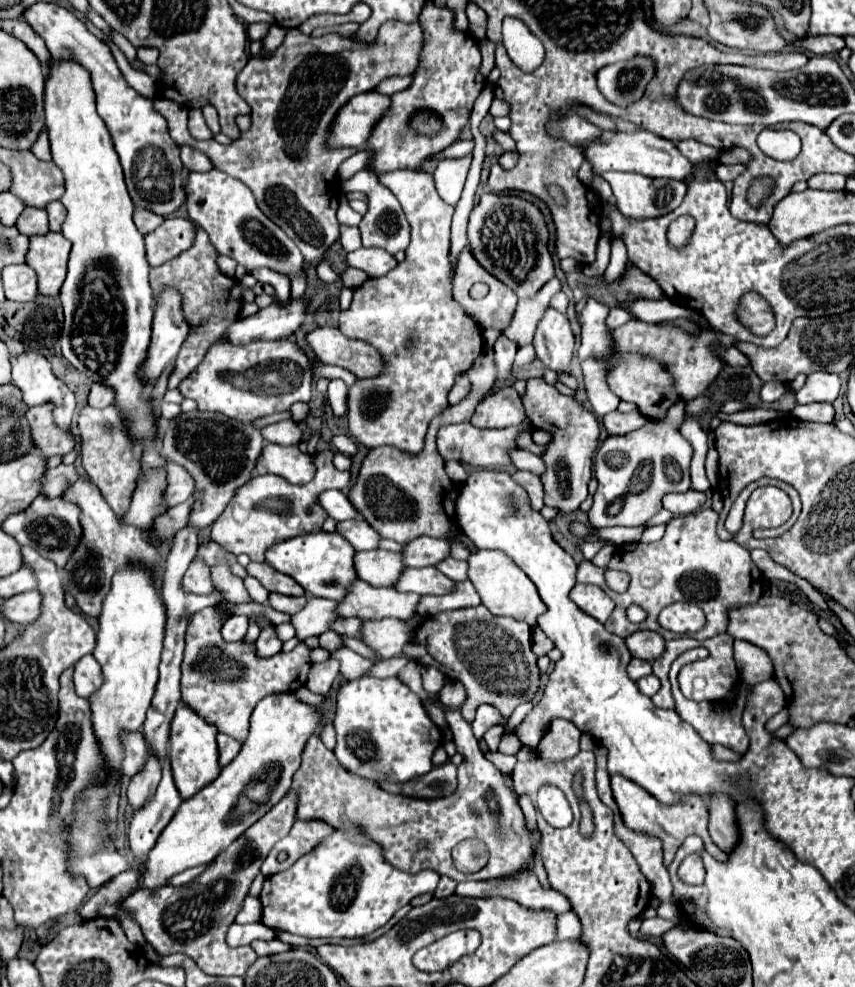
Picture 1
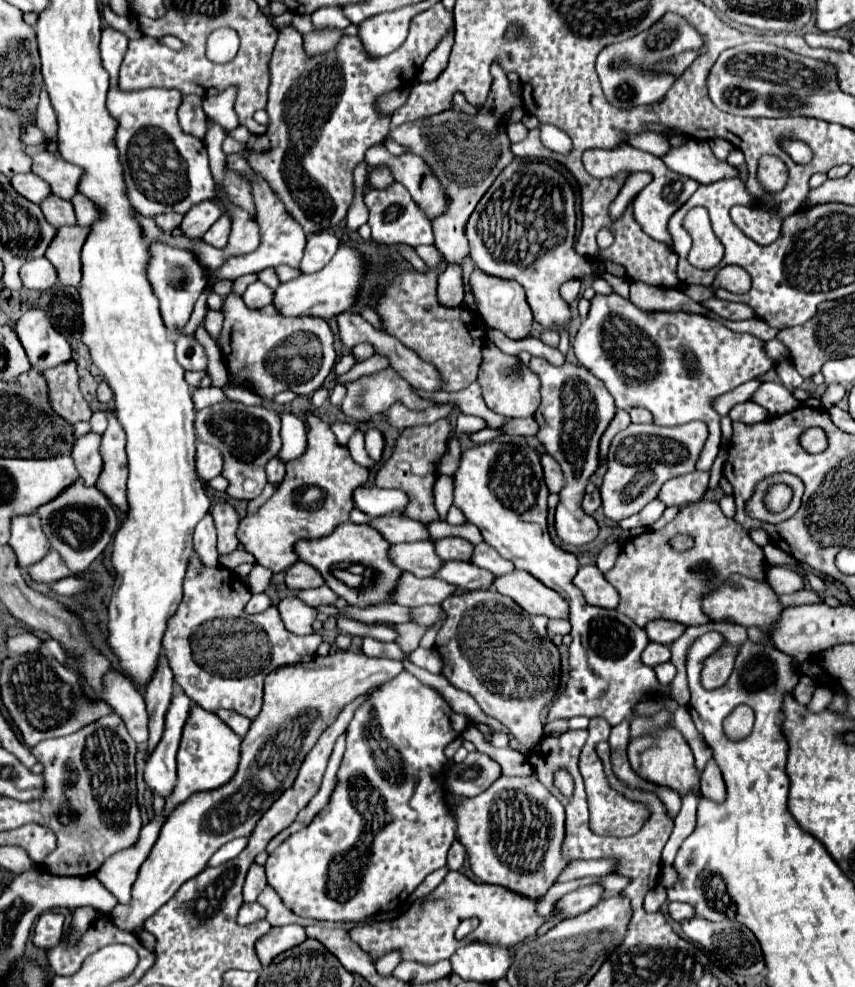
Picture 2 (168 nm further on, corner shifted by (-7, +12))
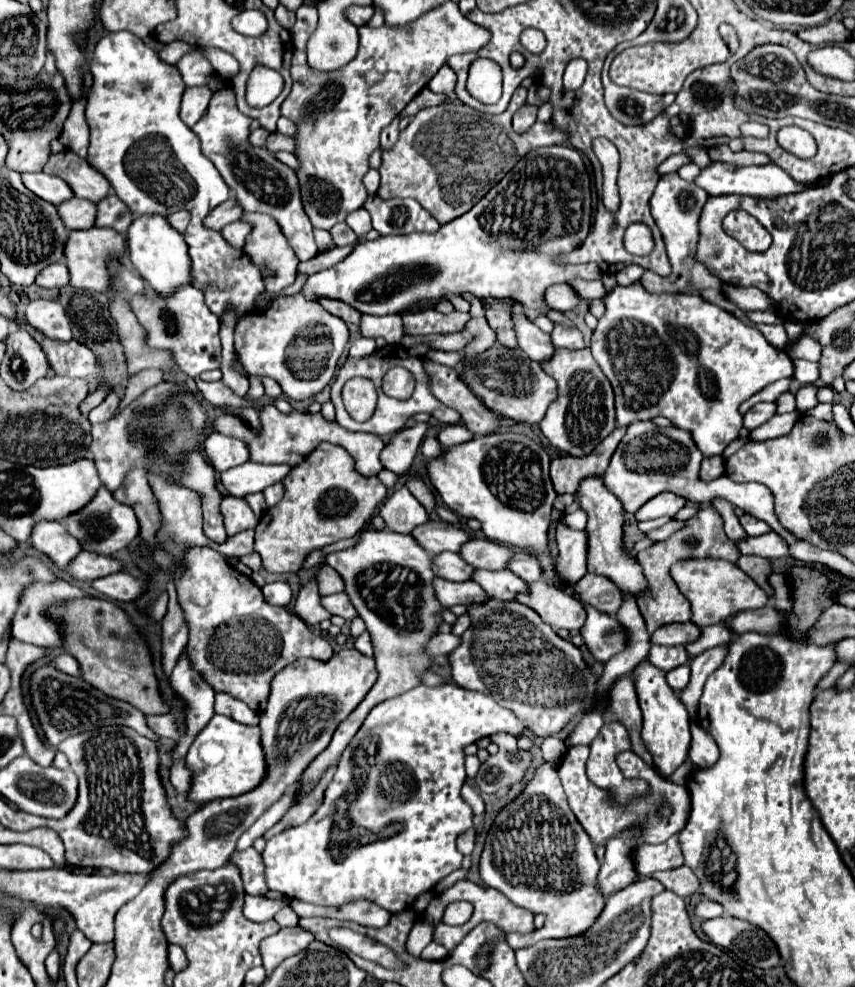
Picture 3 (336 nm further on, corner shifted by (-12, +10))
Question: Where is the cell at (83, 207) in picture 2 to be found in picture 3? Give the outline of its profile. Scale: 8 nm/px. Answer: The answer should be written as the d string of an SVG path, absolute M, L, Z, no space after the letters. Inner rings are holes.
M114 193L96 203L96 227L110 227L126 235L128 227L132 225L132 219L134 217L128 211L128 207L124 207L124 203L120 203L120 199Z

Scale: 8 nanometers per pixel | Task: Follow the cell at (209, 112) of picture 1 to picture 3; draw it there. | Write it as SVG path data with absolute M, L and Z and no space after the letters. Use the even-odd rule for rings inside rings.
M224 85L212 95L210 107L204 113L204 117L196 123L194 133L202 143L204 155L216 165L228 187L234 189L240 207L244 211L272 215L276 223L280 223L280 229L284 231L284 237L288 239L296 257L300 261L308 261L318 255L318 249L314 243L312 225L302 209L296 173L278 159L274 159L274 155L266 147L252 147L248 143L250 123L252 119L238 111L234 91L228 85Z

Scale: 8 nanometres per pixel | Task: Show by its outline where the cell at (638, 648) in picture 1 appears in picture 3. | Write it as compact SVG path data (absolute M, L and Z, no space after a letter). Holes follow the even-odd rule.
M668 623L664 627L658 627L650 641L654 645L686 645L696 641L700 635L700 627L694 623Z

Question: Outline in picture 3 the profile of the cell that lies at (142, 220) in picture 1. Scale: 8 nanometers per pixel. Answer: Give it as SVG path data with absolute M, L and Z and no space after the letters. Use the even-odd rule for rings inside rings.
M178 211L178 213L168 215L166 219L168 219L168 223L170 223L176 231L184 231L186 225L188 225L188 221L190 221L190 215L188 215L188 211Z

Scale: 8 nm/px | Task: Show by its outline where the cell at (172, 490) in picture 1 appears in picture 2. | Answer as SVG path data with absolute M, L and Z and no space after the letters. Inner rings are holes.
M197 443L197 475L203 481L211 481L223 471L223 455L209 443Z

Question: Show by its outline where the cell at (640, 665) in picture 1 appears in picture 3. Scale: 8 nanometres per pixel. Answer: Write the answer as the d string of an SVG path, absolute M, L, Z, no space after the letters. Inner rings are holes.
M652 645L648 653L648 661L656 665L662 671L670 671L674 667L686 665L688 657L684 647L662 647L662 645Z

